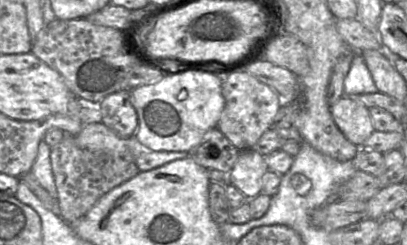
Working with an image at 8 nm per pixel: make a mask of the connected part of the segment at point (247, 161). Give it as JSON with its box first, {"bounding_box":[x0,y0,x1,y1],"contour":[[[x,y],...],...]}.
{"bounding_box":[230,150,268,200],"contour":[[[254,150],[241,151],[230,172],[230,184],[251,200],[262,193],[268,170],[266,156]]]}

